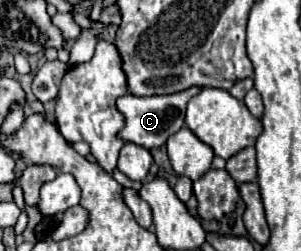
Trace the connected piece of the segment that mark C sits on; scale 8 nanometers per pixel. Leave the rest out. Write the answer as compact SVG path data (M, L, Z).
M187 88L185 92L175 92L175 94L165 94L165 96L147 96L147 98L139 98L133 94L125 94L117 100L117 110L125 114L125 128L119 132L119 136L125 142L133 142L137 146L143 148L157 148L163 146L167 142L167 138L171 134L175 134L179 128L183 128L181 120L185 116L185 108L187 102L201 92L201 88Z

